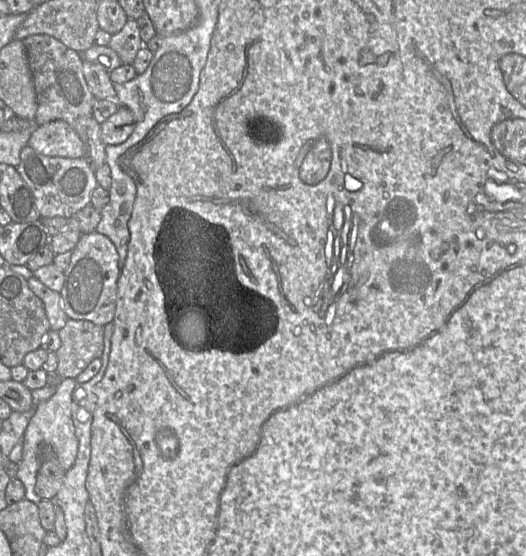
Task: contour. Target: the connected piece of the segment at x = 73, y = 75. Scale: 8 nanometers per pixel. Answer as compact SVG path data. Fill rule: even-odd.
M46 34L30 35L22 41L26 47L38 104L36 125L63 120L76 131L87 147L87 130L89 121L93 117L95 97L84 77L82 55Z

